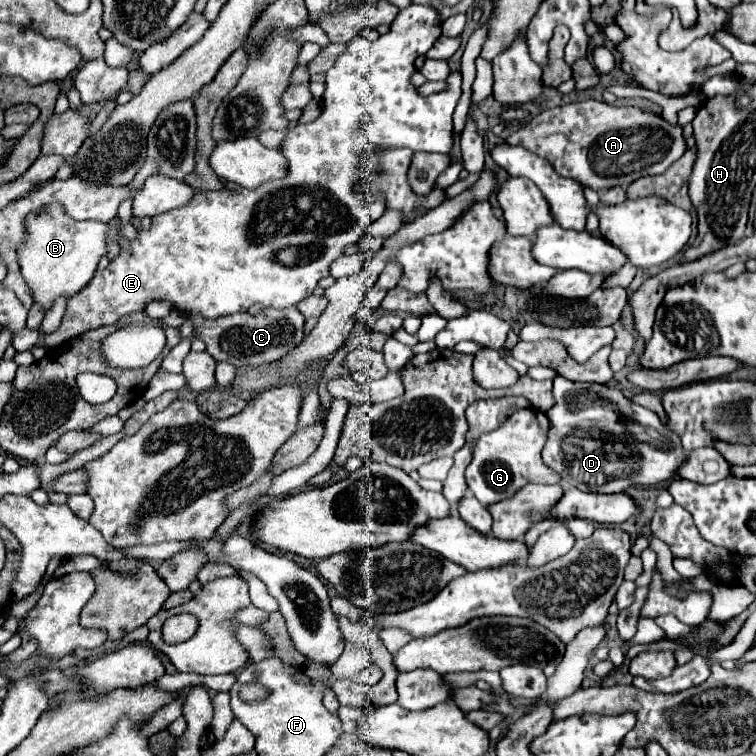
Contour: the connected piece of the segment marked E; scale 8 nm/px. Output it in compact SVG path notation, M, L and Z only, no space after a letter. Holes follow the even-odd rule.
M411 4L399 10L389 26L389 32L369 42L361 34L355 36L339 60L327 70L323 112L311 124L297 124L283 140L281 152L289 160L289 172L281 180L271 180L257 190L219 190L195 192L193 200L183 206L151 218L151 228L141 230L129 248L109 262L105 270L97 270L95 278L67 302L61 326L43 342L45 348L55 348L65 342L65 336L79 336L87 330L117 324L121 318L141 312L149 302L167 300L181 312L195 312L203 318L247 312L253 304L271 306L277 310L295 306L311 296L317 282L329 276L331 262L343 254L345 246L357 244L367 228L385 212L381 198L371 200L357 192L361 152L375 144L377 148L411 148L413 152L451 152L453 150L453 110L461 98L462 76L452 71L447 89L430 96L421 96L411 84L415 58L425 54L441 36L443 20L435 8ZM285 248L297 248L295 264L281 260Z

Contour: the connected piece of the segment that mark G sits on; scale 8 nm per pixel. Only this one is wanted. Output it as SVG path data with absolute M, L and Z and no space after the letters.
M523 408L515 410L497 430L483 434L477 440L473 460L467 466L465 478L467 486L483 506L511 498L519 488L523 488L523 484L529 482L561 484L561 478L541 460L541 450L547 440L547 432L549 432L547 416L537 408Z

